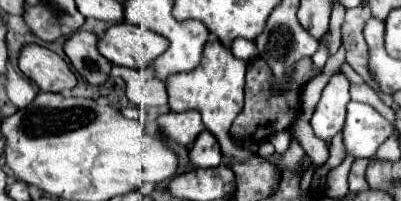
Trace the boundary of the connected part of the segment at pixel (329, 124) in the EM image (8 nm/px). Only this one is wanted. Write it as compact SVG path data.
M336 73L324 87L322 99L316 105L316 111L310 121L316 137L330 141L336 133L342 131L346 119L346 105L350 101L348 87L350 83L342 73Z

